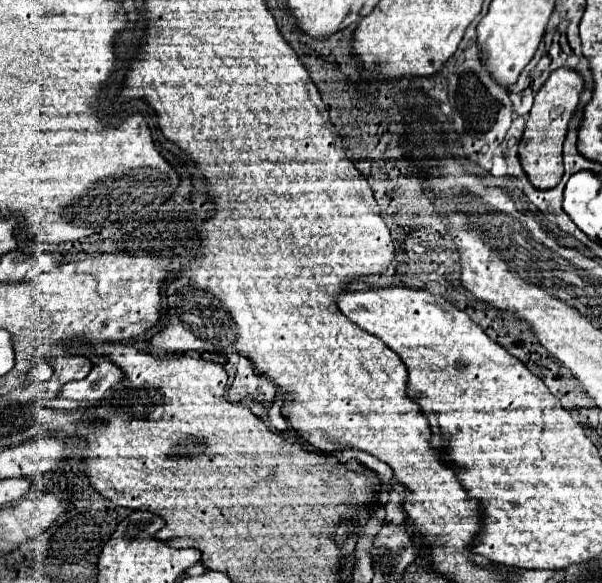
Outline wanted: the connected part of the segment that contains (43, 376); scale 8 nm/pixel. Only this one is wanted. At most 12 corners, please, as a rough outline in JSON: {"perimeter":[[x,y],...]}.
{"perimeter":[[47,362],[33,364],[29,370],[31,382],[43,382],[53,376]]}

